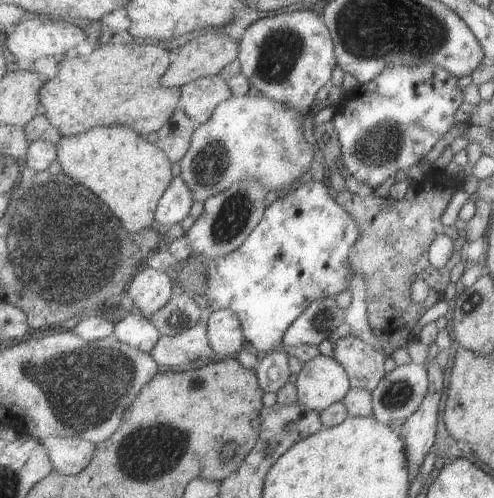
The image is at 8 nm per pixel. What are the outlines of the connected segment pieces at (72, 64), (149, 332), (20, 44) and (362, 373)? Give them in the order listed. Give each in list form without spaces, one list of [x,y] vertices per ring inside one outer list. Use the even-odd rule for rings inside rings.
[[[141,41],[137,46],[107,44],[103,48],[97,48],[91,56],[65,58],[59,66],[59,76],[53,80],[49,79],[47,86],[43,86],[43,107],[47,108],[45,115],[63,137],[88,132],[97,126],[113,124],[129,124],[146,137],[158,132],[181,108],[181,88],[165,87],[161,84],[161,78],[170,70],[173,56],[170,50],[163,48],[158,42]]]
[[[134,310],[116,324],[114,337],[147,353],[152,353],[162,338],[162,333],[151,318]]]
[[[31,18],[18,22],[19,26],[8,29],[5,48],[21,61],[35,63],[39,58],[53,54],[67,54],[77,48],[87,34],[75,24],[62,19]]]
[[[346,336],[336,340],[333,345],[334,358],[347,370],[352,388],[376,391],[385,378],[385,356],[379,348],[369,346],[367,342],[355,336]]]

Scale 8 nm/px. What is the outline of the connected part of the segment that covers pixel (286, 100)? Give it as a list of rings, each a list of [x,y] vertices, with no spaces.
[[[313,10],[276,12],[251,24],[241,40],[238,61],[254,91],[306,114],[312,112],[317,92],[329,84],[338,65],[334,39],[324,18]]]

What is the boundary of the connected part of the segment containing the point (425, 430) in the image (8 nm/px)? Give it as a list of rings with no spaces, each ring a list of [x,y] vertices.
[[[434,359],[428,365],[428,370],[430,371],[429,393],[423,400],[421,408],[406,420],[399,431],[401,439],[406,443],[411,482],[419,475],[425,456],[436,450],[439,444],[437,422],[439,422],[439,404],[445,388],[441,385],[441,376],[445,375],[445,370]]]

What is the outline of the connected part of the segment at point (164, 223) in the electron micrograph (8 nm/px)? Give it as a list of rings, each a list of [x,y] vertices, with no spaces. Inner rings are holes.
[[[181,175],[174,178],[167,193],[161,198],[155,220],[159,228],[166,229],[183,222],[195,204],[194,194]]]

